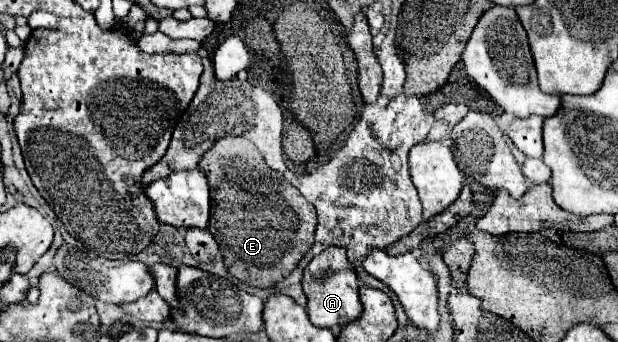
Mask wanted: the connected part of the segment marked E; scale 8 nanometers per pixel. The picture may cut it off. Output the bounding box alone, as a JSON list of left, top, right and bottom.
[200,135,316,287]

